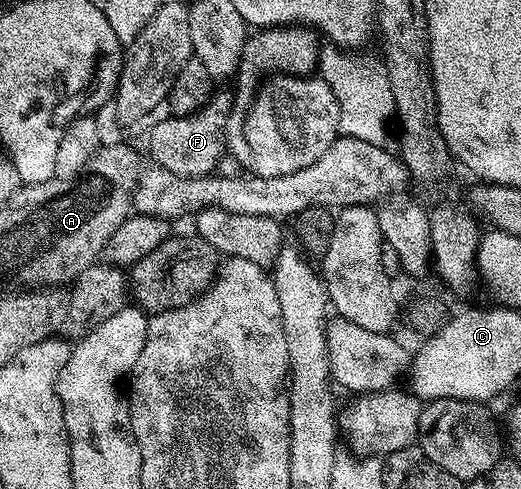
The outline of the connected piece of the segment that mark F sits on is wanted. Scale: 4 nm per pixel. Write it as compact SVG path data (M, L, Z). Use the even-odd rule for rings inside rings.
M231 91L220 92L209 99L204 107L197 112L192 112L188 116L169 115L168 120L160 120L148 132L148 152L153 156L155 167L164 168L170 174L185 178L195 178L198 176L210 176L217 171L220 159L226 156L226 122L227 116L231 112L233 93Z

